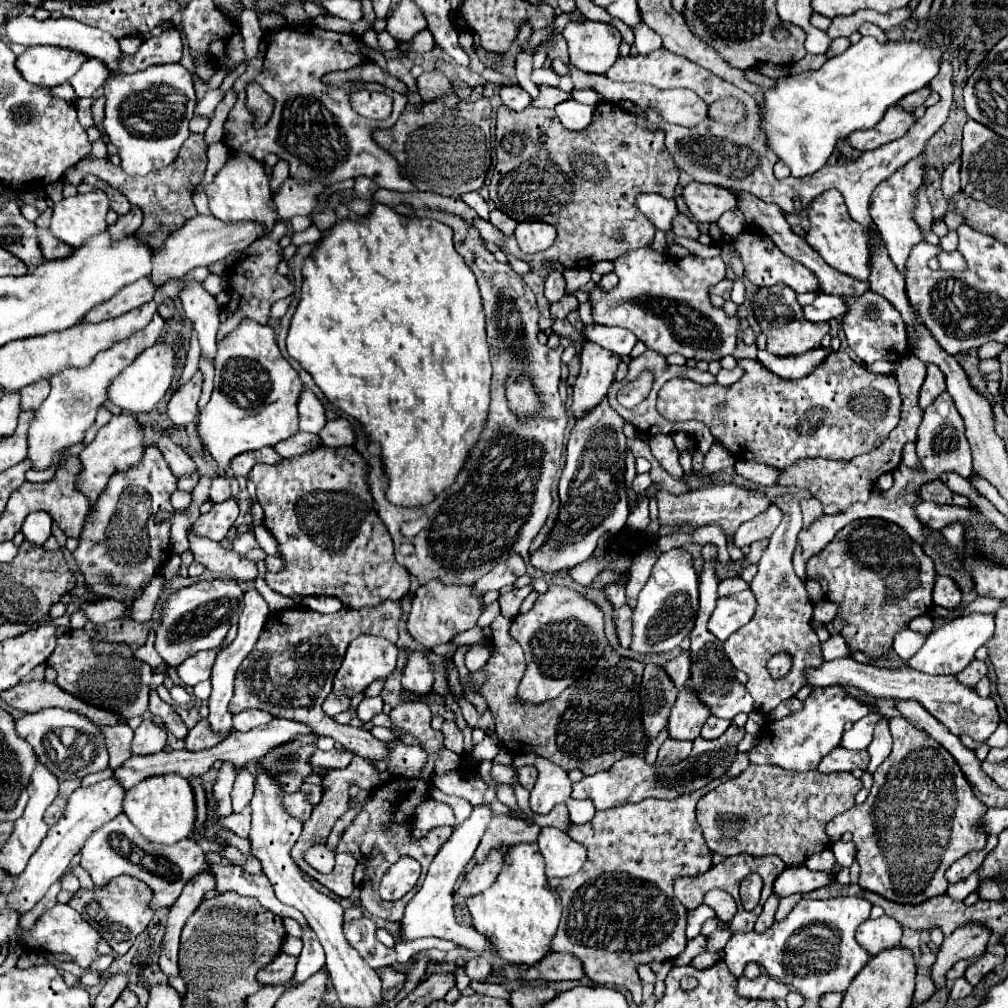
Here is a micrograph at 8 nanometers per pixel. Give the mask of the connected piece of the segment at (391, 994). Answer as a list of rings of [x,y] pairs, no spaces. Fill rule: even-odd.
[[[380,967],[380,969],[376,969],[376,973],[382,979],[384,1001],[392,1001],[398,995],[398,991],[404,987],[406,971],[396,971],[394,967]]]

